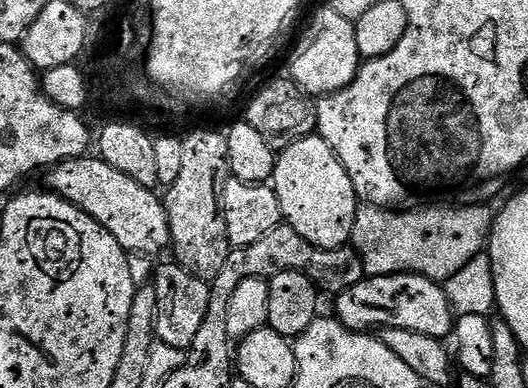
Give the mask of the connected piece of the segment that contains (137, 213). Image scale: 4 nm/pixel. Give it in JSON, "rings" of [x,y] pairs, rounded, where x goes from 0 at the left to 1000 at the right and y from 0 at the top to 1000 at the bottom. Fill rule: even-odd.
{"rings":[[[161,405],[116,425],[97,443],[91,472],[114,513],[142,534],[155,554],[167,554],[231,642],[258,657],[303,657],[320,644],[326,624],[318,552],[311,513],[282,485],[223,446],[188,405]],[[176,407],[176,410],[174,410]],[[258,655],[258,657],[256,657]]]}

